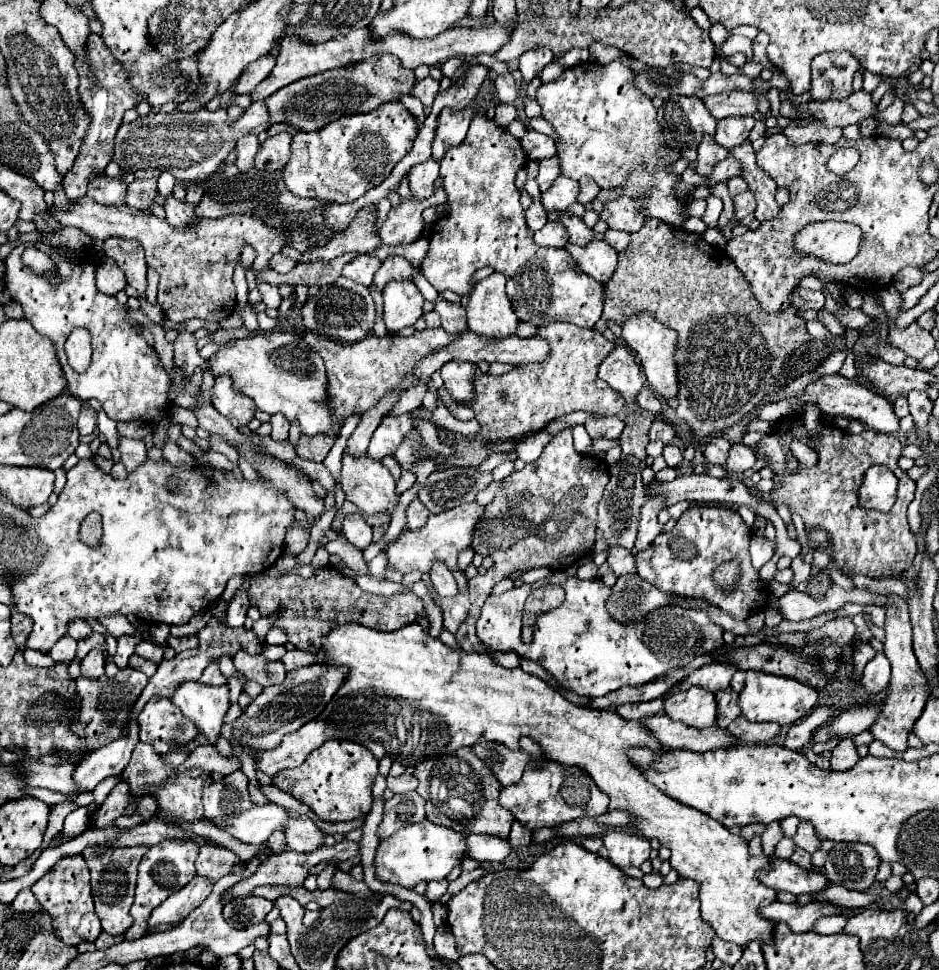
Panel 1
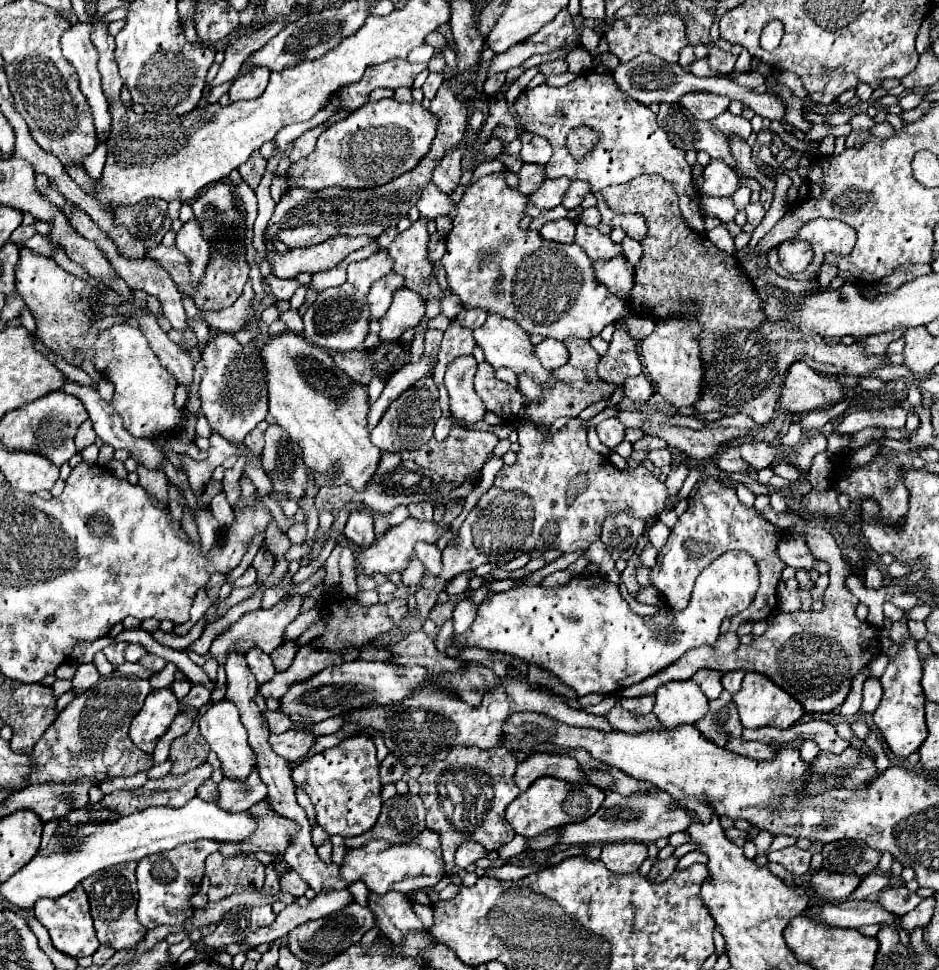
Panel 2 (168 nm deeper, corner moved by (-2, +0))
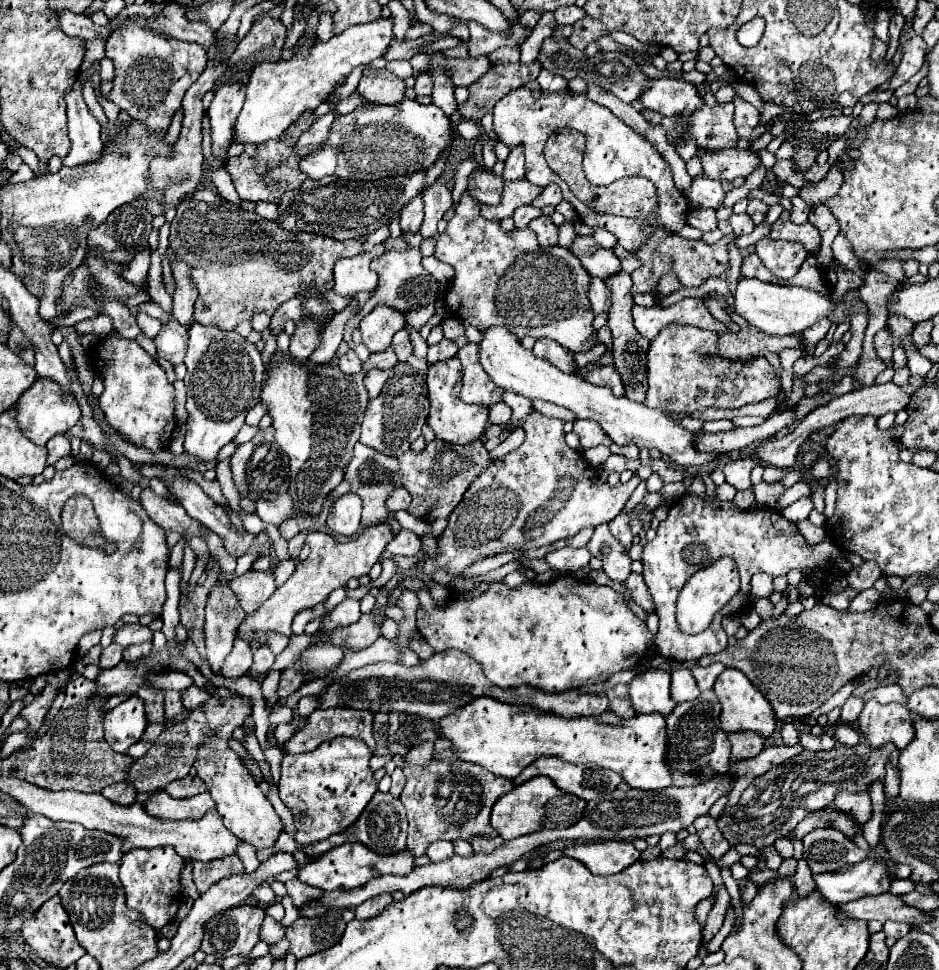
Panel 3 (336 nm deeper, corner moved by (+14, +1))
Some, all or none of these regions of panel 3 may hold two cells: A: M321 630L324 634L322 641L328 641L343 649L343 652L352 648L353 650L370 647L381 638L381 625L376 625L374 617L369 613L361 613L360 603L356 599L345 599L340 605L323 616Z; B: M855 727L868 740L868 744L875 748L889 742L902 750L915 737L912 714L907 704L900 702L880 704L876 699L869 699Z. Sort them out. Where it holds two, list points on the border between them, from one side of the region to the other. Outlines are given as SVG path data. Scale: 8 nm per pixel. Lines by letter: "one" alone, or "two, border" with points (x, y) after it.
A: two, border (362, 613), (355, 621), (325, 633)
B: one

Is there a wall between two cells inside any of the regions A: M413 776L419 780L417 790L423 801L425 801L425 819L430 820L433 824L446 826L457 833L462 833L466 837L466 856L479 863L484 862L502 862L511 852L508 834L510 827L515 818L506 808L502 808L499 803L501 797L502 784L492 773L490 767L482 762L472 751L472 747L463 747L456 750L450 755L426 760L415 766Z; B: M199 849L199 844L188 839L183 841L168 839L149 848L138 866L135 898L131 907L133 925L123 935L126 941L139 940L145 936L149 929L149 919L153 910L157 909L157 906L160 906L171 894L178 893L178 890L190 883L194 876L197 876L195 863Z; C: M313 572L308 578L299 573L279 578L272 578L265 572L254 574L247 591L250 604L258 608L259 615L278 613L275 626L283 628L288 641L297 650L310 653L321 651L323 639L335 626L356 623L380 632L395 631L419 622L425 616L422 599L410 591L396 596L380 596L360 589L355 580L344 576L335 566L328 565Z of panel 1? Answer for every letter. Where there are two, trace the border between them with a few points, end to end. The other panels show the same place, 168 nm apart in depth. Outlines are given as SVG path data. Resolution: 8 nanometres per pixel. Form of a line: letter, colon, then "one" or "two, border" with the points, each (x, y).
A: two, border (467, 837), (471, 833), (477, 833), (505, 837), (507, 839)
B: one
C: one

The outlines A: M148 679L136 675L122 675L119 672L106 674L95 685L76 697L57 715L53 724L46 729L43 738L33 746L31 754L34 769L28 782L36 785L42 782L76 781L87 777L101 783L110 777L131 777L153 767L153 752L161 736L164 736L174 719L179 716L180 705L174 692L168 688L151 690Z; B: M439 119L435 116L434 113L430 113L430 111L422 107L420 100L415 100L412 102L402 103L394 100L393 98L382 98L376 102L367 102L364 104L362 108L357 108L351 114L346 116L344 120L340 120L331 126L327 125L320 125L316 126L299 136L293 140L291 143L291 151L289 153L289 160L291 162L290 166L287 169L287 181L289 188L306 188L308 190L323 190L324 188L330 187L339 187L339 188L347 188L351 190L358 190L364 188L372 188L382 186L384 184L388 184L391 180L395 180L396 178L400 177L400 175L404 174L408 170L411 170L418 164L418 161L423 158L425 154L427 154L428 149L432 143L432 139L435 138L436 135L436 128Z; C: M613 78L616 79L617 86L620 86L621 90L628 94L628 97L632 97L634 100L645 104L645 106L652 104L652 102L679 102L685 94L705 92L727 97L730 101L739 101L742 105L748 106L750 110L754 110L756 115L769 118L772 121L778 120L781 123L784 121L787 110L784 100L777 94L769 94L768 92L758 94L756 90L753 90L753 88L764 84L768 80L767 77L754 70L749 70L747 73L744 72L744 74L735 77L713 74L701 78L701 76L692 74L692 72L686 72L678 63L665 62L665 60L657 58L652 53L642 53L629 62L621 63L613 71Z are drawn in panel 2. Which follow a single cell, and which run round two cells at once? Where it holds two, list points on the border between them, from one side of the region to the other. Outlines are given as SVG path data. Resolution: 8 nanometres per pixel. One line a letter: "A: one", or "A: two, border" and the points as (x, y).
A: two, border (151, 690), (131, 720), (128, 727), (128, 736), (145, 753), (152, 755)
B: two, border (327, 126), (319, 134), (312, 151), (291, 163)
C: two, border (727, 77), (740, 84), (752, 89)

